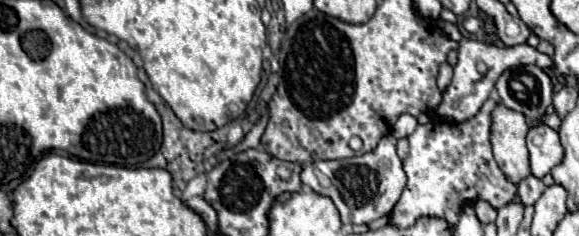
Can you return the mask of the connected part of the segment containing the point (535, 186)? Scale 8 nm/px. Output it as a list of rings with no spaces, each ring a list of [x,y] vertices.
[[[527,176],[525,180],[521,180],[521,184],[517,188],[519,188],[517,196],[519,196],[521,204],[523,206],[533,206],[539,200],[539,196],[543,194],[545,184],[541,180],[537,180],[535,176]]]

